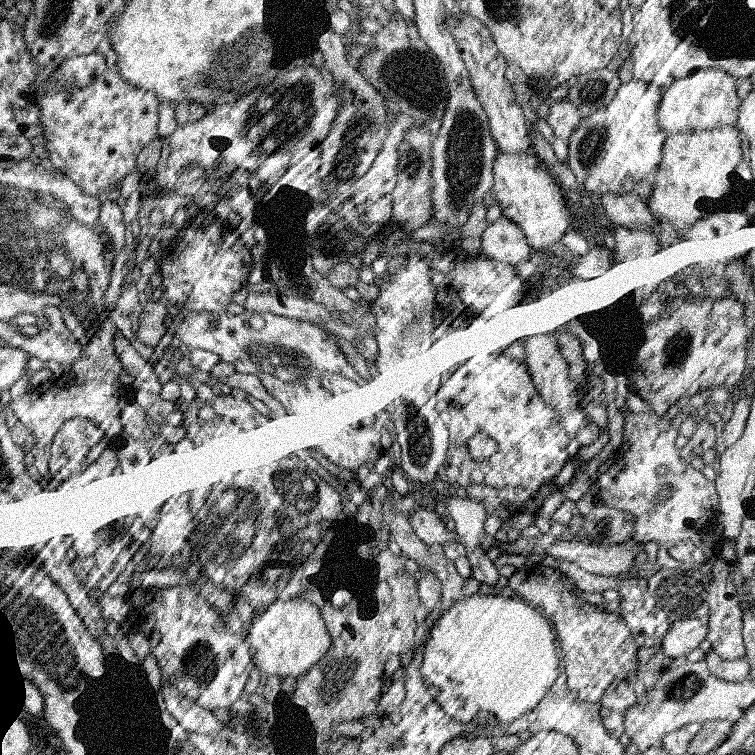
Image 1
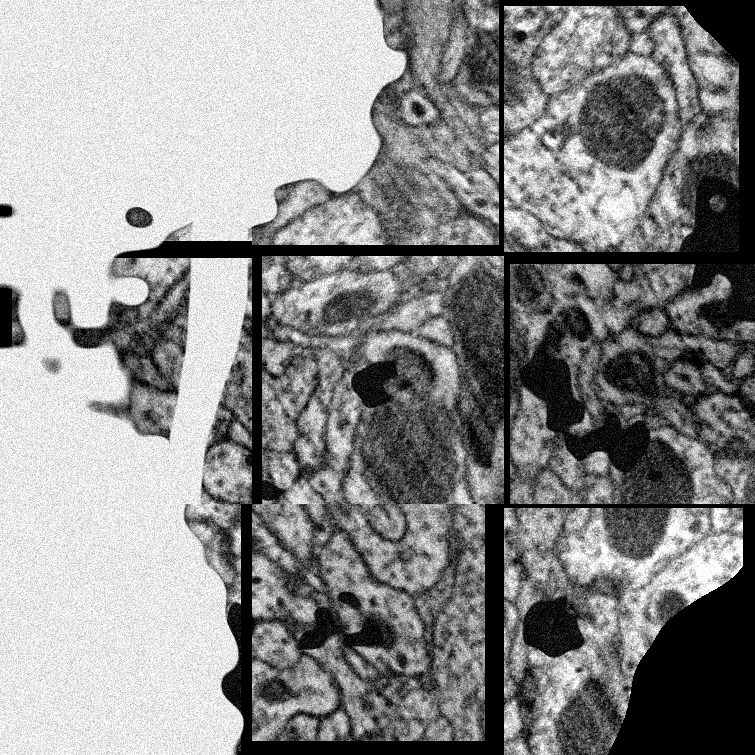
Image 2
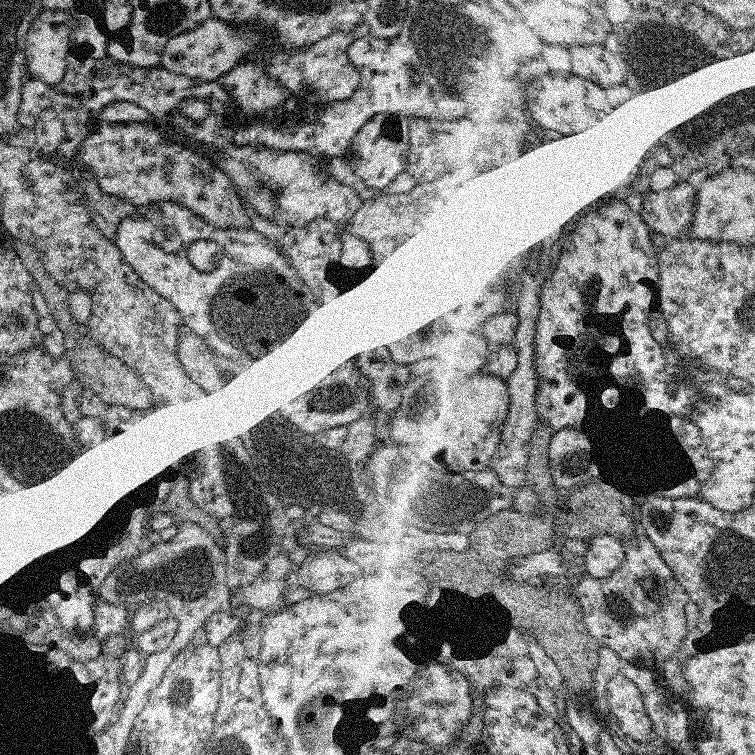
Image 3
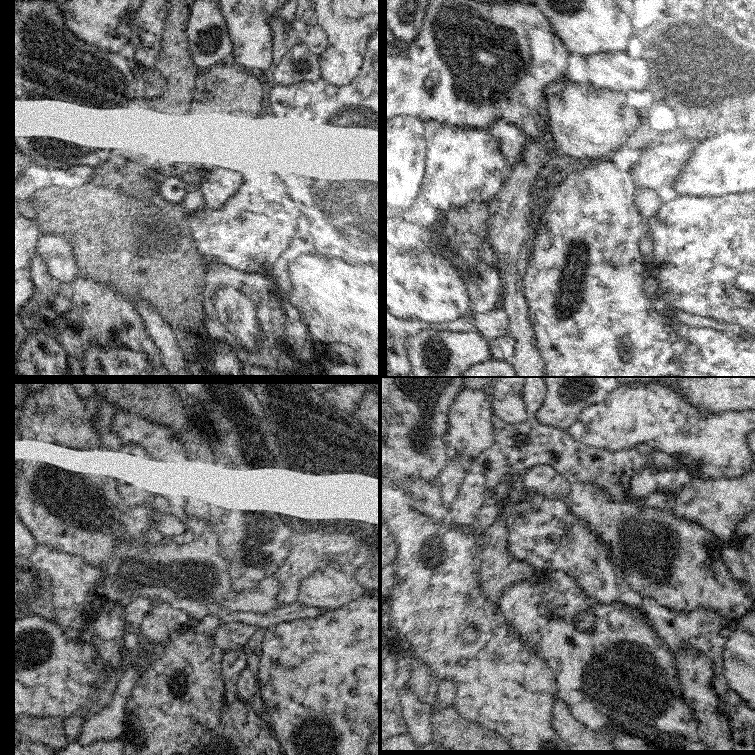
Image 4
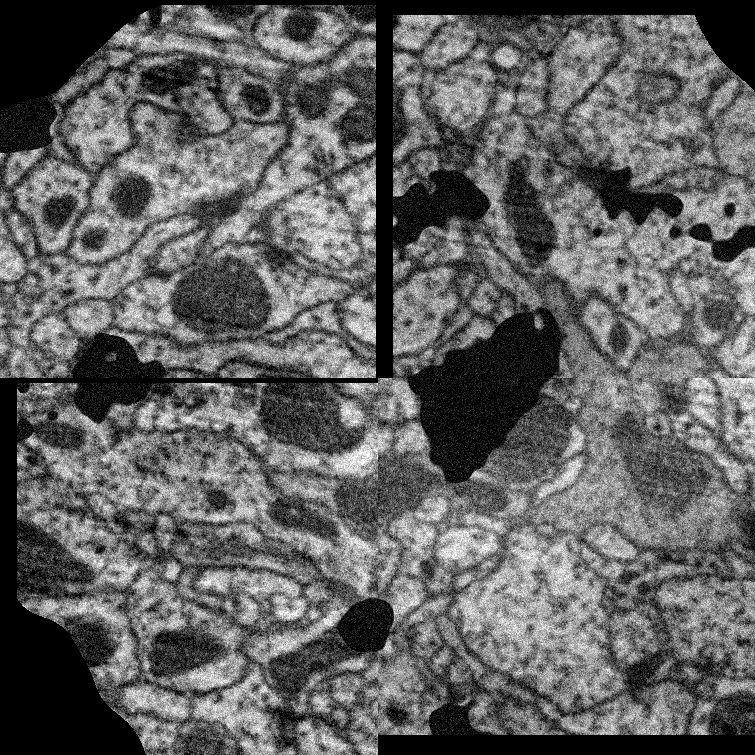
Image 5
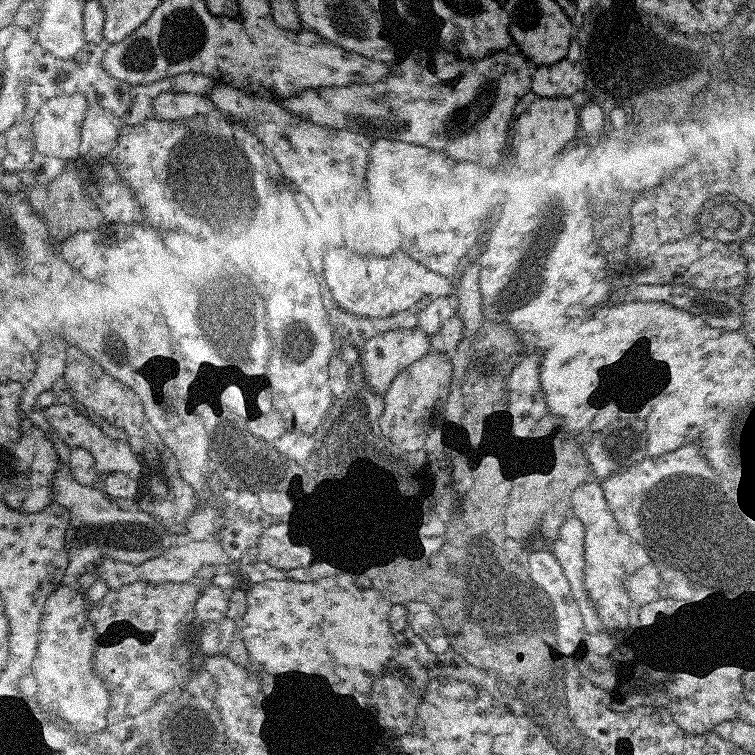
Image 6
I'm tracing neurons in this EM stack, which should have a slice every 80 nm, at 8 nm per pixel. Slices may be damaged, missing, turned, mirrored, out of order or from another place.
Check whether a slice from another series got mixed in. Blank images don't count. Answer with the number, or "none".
1

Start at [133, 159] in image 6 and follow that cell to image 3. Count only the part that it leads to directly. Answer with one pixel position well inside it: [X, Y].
[294, 189]

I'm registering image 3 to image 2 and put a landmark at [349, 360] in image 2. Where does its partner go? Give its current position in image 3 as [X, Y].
[385, 374]

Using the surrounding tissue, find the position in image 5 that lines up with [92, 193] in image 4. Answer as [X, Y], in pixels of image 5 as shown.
[589, 477]

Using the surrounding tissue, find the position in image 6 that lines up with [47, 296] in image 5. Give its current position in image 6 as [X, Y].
[75, 86]

